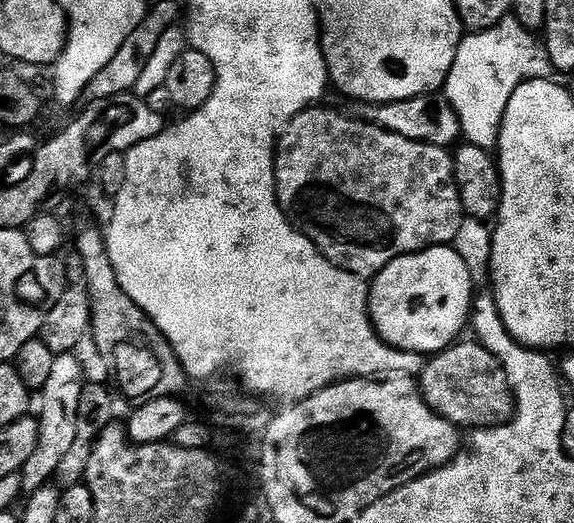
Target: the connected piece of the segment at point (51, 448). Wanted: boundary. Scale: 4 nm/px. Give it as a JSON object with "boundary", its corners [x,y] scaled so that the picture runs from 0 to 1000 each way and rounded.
{"boundary":[[[105,675],[92,694],[92,709],[85,715],[85,732],[71,748],[75,776],[64,788],[68,837],[64,862],[44,885],[38,910],[38,941],[52,946],[71,931],[91,925],[99,893],[106,893],[106,878],[120,864],[127,839],[134,839],[134,778],[141,778],[141,748],[148,734],[145,698],[131,675]]]}

